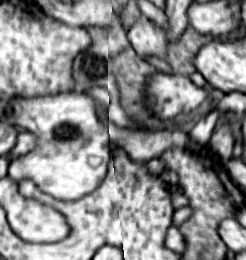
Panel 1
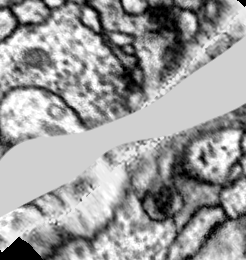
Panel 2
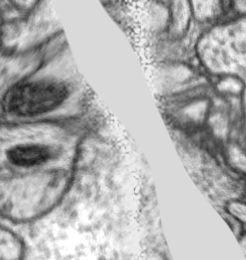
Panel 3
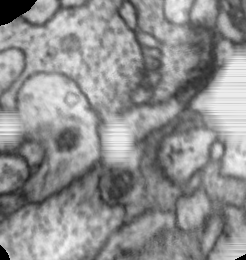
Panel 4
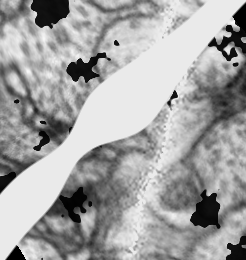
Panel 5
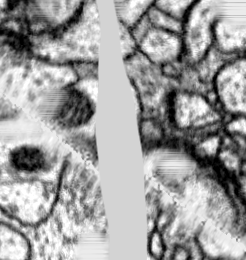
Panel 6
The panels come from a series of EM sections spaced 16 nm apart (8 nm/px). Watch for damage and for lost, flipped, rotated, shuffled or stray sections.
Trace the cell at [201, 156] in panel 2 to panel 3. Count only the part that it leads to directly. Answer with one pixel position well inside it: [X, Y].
[177, 79]

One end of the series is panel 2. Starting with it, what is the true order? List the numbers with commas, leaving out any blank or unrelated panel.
2, 4, 1, 5, 6, 3

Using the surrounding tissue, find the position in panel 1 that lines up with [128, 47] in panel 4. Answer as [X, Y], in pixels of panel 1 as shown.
[161, 212]

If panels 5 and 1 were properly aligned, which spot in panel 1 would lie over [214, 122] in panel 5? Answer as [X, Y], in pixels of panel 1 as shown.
[30, 99]

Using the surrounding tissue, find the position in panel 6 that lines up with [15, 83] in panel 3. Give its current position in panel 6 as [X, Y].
[62, 86]

